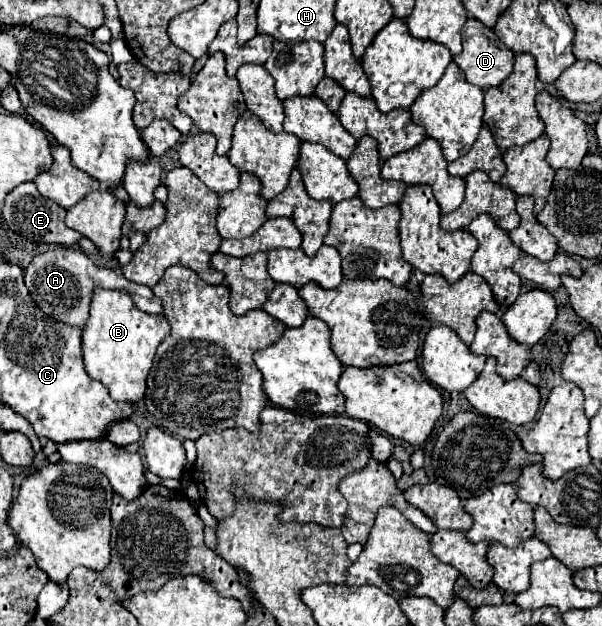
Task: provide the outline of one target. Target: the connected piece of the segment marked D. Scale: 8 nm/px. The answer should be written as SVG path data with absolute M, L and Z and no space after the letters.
M469 21L467 25L463 25L461 37L463 37L463 51L455 55L453 61L465 73L465 79L481 89L497 87L499 83L503 83L503 79L507 79L507 75L511 73L511 63L515 57L511 49L503 45L503 41L499 41L491 29L485 29L477 21Z

